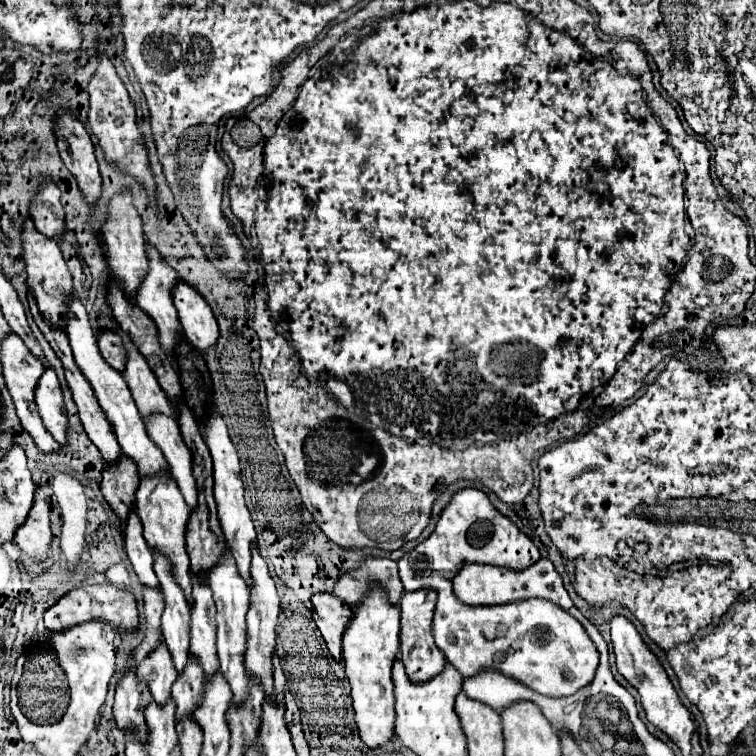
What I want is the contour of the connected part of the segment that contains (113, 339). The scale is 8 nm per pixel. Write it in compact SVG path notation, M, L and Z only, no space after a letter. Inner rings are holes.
M110 328L98 330L98 348L100 348L100 354L104 356L104 360L122 372L126 352L122 352L122 338L118 334L114 334L114 330L110 330Z

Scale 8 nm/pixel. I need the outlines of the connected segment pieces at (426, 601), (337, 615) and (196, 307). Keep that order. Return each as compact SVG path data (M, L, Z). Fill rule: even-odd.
M422 588L418 592L404 592L402 602L400 602L400 610L402 610L402 624L400 624L400 660L406 666L406 674L414 682L430 680L446 664L446 658L436 648L434 638L432 638L434 606L436 606L436 590L432 590L432 588Z
M320 592L312 596L312 612L314 622L322 632L322 638L334 656L334 660L342 658L342 628L346 628L346 618L350 620L350 608L338 600L334 594Z
M184 280L174 284L172 296L182 330L190 344L194 344L198 350L210 348L218 340L218 324L206 300L202 300L198 290L194 290Z

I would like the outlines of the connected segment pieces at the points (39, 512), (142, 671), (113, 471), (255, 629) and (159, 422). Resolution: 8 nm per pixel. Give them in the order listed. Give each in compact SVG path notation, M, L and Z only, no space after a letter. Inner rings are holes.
M34 498L34 504L28 512L28 518L22 526L18 526L14 534L14 542L28 556L36 556L38 560L48 554L48 544L52 540L50 520L48 520L48 504L42 498Z
M160 638L158 648L154 648L140 664L138 664L138 676L150 684L152 698L158 704L164 704L170 696L170 684L174 684L174 676L178 676L172 656L168 652L168 646L164 638Z
M120 454L116 462L104 464L100 490L120 520L126 520L126 512L130 512L130 504L134 504L136 486L138 486L138 468L130 456Z
M252 548L252 564L250 564L250 610L246 616L246 624L248 624L248 650L246 650L246 668L250 672L254 672L260 678L260 684L264 688L264 692L270 692L270 676L272 676L272 654L274 654L274 646L276 646L276 634L274 634L274 626L276 626L276 616L280 612L280 598L276 594L276 586L272 576L268 574L268 566L262 560L262 556L258 554L258 548Z
M150 414L144 418L150 440L162 450L174 480L178 480L178 488L182 488L182 496L190 508L196 504L196 488L194 476L190 472L190 450L184 446L184 440L178 432L178 424L174 424L172 416L166 414Z

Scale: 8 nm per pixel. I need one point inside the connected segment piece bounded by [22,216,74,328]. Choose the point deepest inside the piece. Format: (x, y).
(48, 277)

